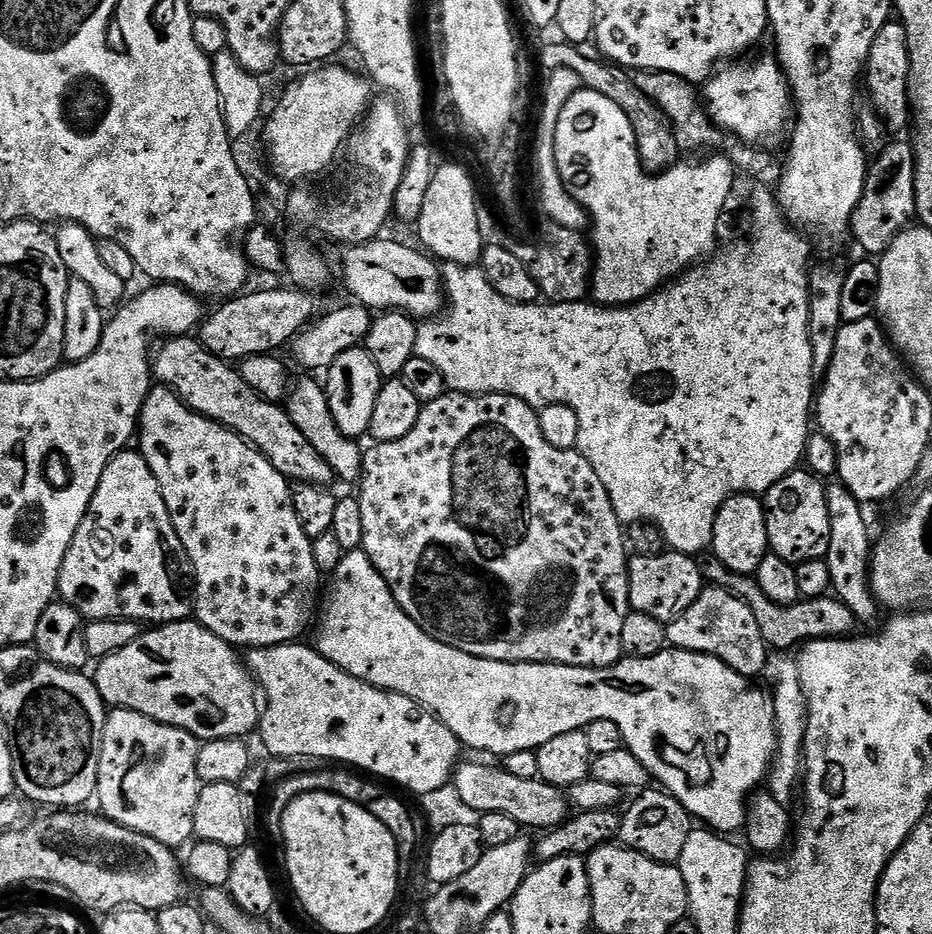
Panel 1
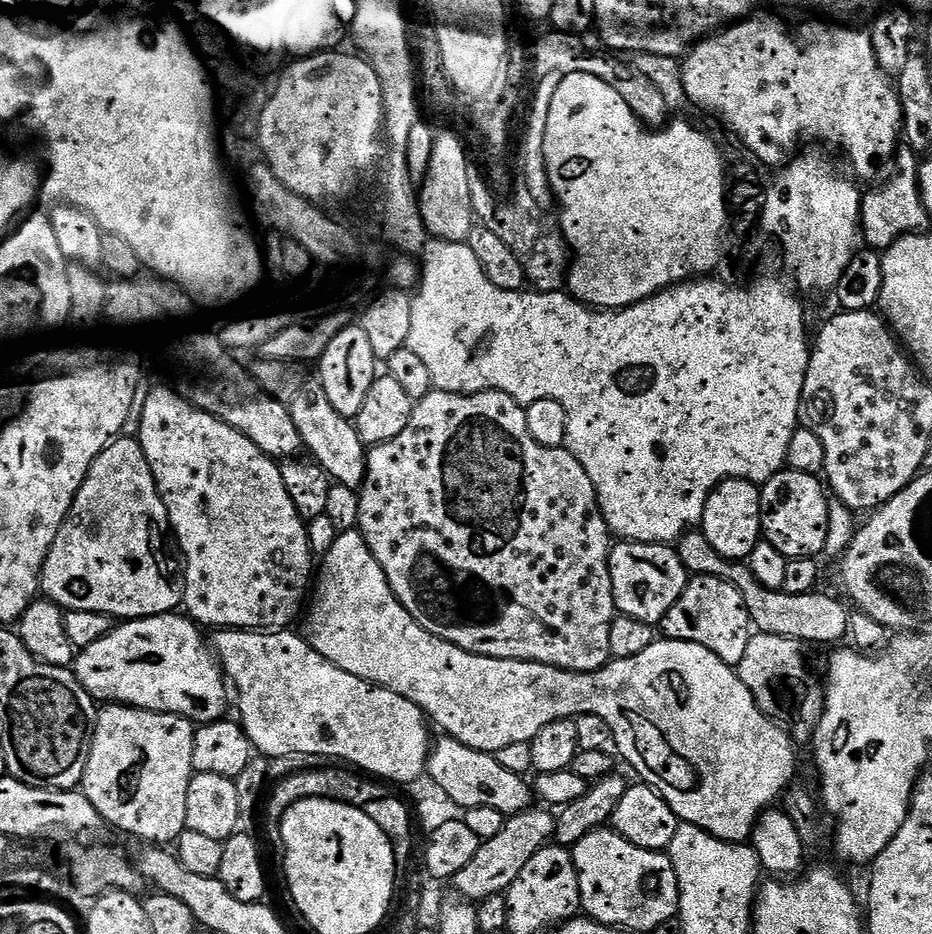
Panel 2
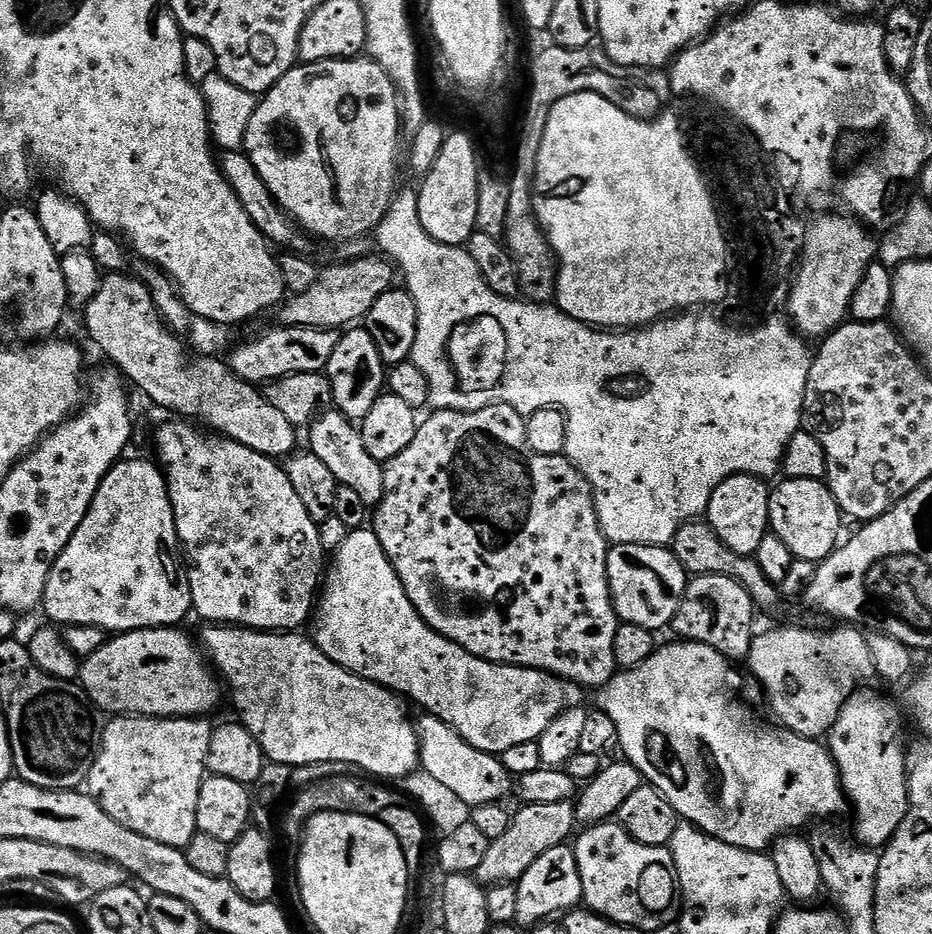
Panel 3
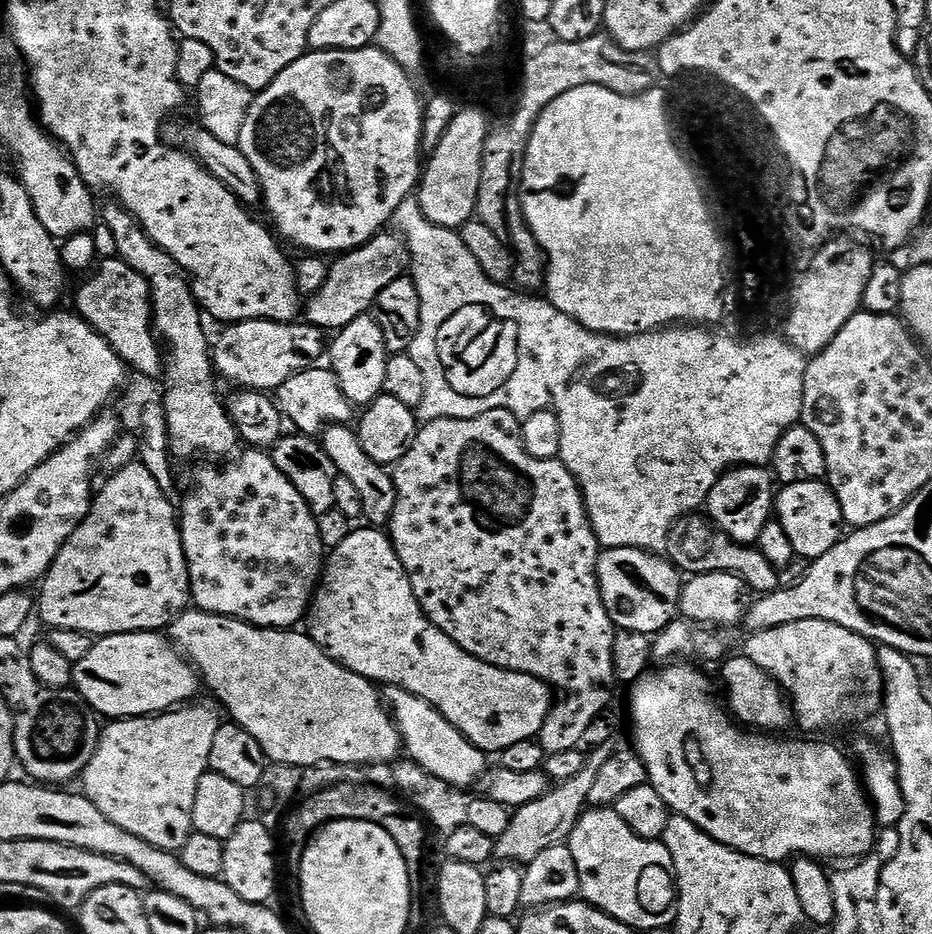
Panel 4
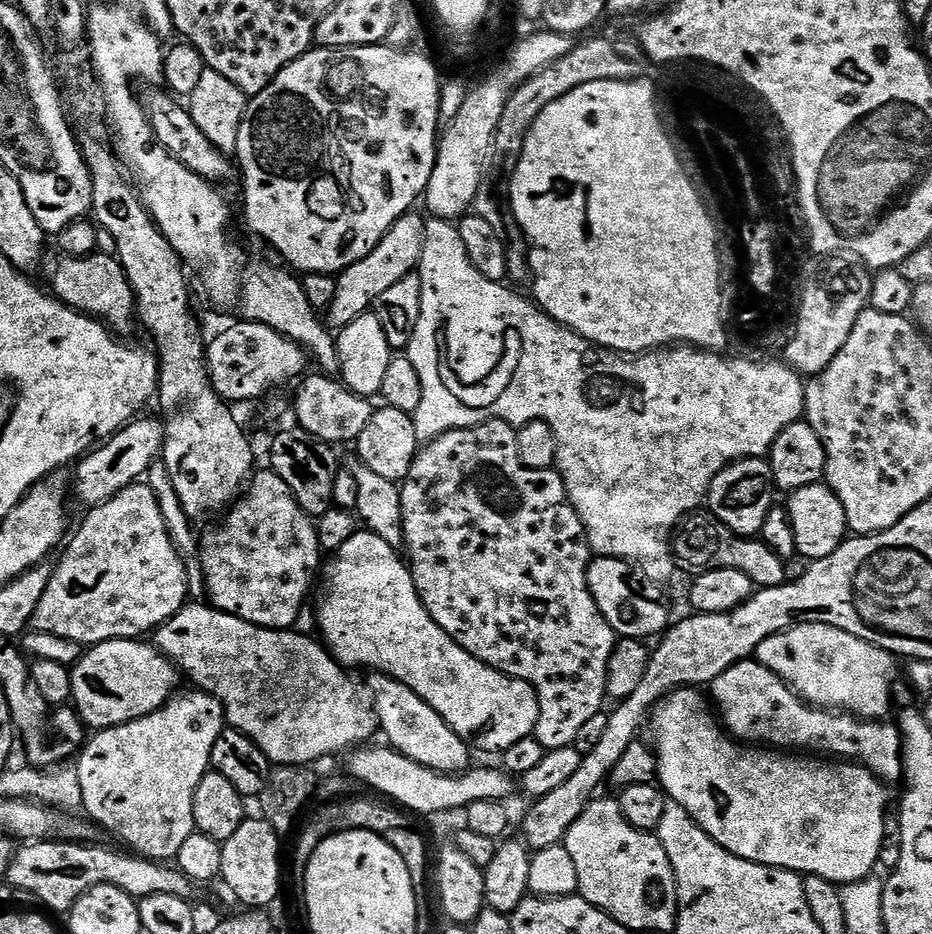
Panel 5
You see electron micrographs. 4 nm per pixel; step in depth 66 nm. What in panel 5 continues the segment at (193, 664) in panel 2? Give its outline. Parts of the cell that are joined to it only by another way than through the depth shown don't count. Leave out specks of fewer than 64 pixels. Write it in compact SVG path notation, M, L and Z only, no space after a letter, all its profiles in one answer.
M133 638L94 644L71 665L71 703L89 729L116 728L120 724L129 724L131 720L157 712L172 699L177 691L178 669L161 654L159 648L144 642L143 639Z

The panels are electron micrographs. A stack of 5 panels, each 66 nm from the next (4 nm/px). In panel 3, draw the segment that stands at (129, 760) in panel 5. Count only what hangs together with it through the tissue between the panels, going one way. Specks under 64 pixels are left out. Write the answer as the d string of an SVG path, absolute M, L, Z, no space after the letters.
M124 714L109 720L112 721L102 728L98 751L86 777L88 795L98 806L102 806L106 814L110 814L110 818L114 818L114 822L122 822L122 826L146 838L154 838L154 842L162 842L171 848L187 849L188 843L198 835L198 790L206 775L213 725L208 725L209 721L204 718L161 718L135 714Z

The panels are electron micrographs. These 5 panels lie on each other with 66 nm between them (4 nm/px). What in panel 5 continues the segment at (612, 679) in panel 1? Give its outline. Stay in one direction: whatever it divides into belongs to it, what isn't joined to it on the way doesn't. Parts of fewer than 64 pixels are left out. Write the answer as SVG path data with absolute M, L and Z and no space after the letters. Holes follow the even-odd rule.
M357 530L349 540L342 542L342 546L338 546L336 552L327 557L322 568L322 575L318 580L318 592L319 588L320 601L316 604L316 624L320 627L321 634L324 635L322 637L323 643L341 665L357 664L360 668L372 668L368 670L376 674L392 676L398 682L402 682L410 690L414 690L414 694L418 694L418 698L425 700L464 741L470 742L473 749L481 748L484 752L503 754L510 746L514 746L514 742L522 742L522 738L535 733L538 714L540 713L540 703L535 690L524 680L508 676L505 672L498 671L497 668L491 668L489 664L483 664L478 658L471 656L462 646L458 646L458 642L454 642L450 638L450 634L446 634L446 630L442 630L438 626L438 622L434 622L434 618L430 618L430 614L420 600L420 595L416 593L411 571L407 563L402 559L401 553L397 549L390 547L386 542L382 542L382 538L378 538L374 533L367 530ZM681 686L667 693L650 712L656 774L667 799L681 804L718 846L743 860L817 876L837 886L873 875L884 848L884 806L888 796L882 781L855 762L829 762L824 758L803 760L800 754L745 746L726 734L709 701L700 700L696 692L699 691L695 687Z

